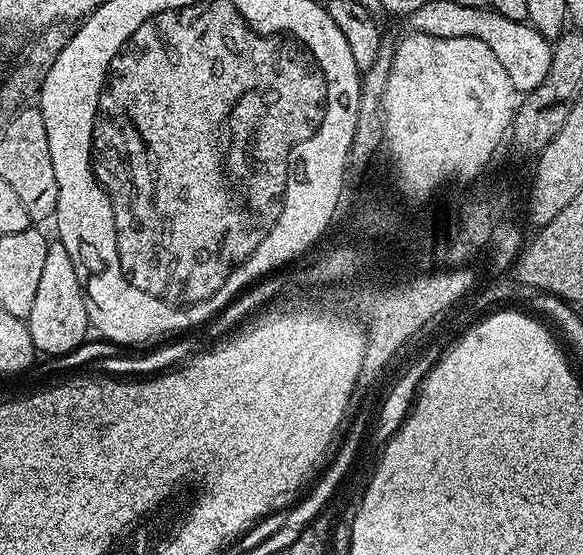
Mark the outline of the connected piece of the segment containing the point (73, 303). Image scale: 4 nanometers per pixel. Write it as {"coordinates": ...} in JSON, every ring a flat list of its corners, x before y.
{"coordinates":[[54,240,48,245,48,256,44,256,44,269,28,325,32,344,39,355,57,356,72,353,87,341,86,333,91,333,90,308,86,300,83,275,74,263,74,258,68,256,68,248,64,248,60,241]]}

